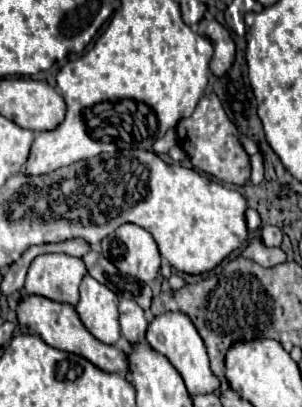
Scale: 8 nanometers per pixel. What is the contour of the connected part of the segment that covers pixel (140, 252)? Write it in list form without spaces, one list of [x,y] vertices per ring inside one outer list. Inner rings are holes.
[[[122,224],[102,240],[102,256],[122,274],[152,282],[160,272],[160,252],[150,232],[136,224]]]

